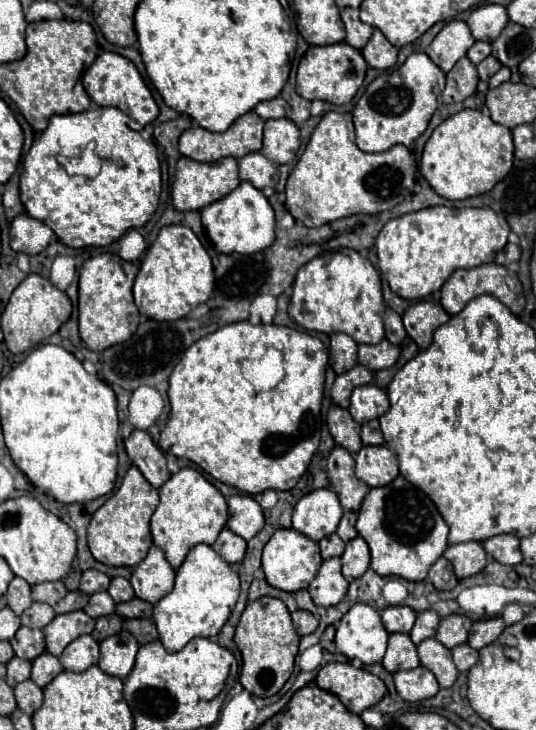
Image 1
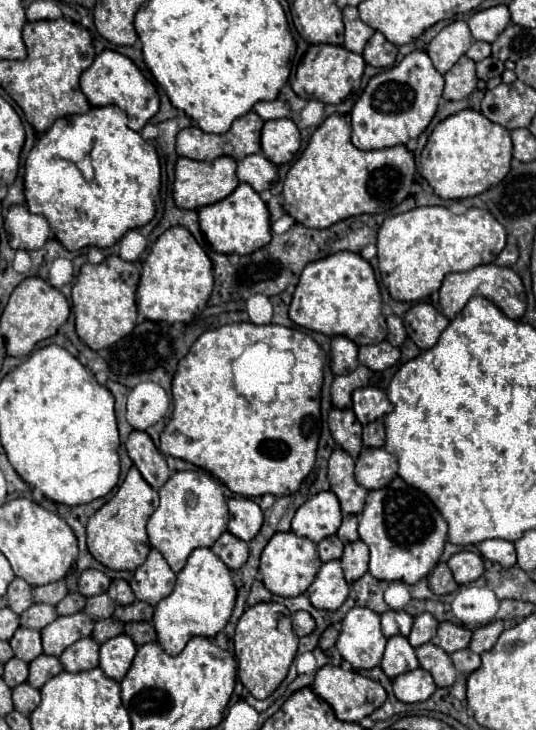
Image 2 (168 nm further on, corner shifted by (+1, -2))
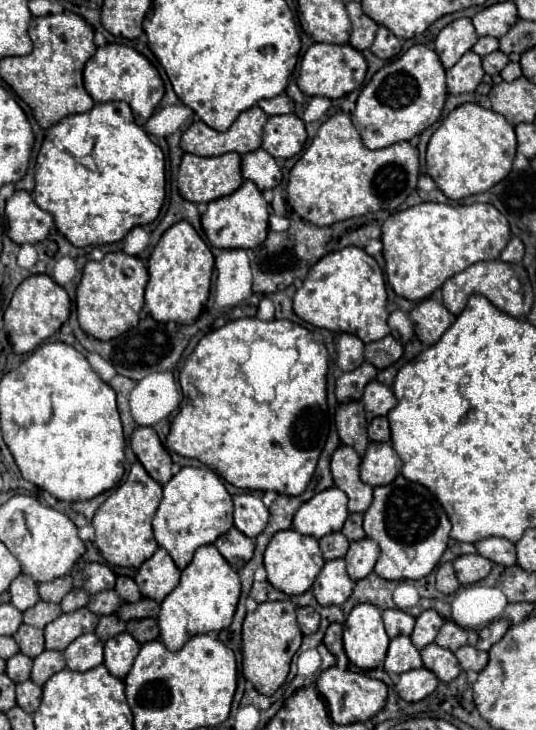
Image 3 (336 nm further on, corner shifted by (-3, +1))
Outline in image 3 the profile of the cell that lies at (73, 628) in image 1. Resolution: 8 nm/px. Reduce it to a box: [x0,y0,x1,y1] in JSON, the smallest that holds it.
[45,608,99,652]

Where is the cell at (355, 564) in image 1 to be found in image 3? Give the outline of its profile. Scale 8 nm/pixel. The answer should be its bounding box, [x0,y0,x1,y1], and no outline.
[345,538,379,580]

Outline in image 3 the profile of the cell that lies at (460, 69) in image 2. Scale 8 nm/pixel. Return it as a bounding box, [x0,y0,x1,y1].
[447,50,485,94]

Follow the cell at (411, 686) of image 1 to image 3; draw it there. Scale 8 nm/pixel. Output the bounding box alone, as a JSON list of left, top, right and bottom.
[395,668,439,702]

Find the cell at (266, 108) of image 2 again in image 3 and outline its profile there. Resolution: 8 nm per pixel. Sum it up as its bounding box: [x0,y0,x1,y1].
[259,94,293,114]

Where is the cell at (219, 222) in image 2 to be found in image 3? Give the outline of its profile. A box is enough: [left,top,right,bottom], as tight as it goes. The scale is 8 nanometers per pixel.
[201,180,269,248]

